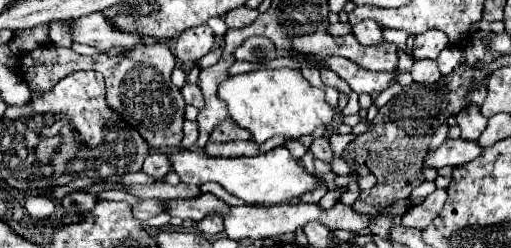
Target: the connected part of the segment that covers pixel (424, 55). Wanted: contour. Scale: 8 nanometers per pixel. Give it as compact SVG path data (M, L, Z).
M429 29L421 35L415 35L415 43L413 43L413 59L437 59L439 51L447 47L447 37L445 33L437 31L437 29Z

